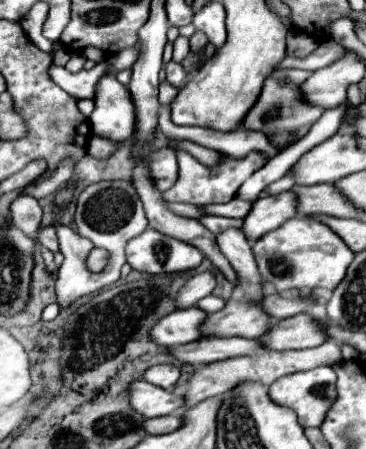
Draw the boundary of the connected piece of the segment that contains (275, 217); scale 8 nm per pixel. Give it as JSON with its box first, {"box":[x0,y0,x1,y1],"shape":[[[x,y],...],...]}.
{"box":[244,190,298,240],"shape":[[[292,190],[280,192],[276,196],[260,198],[252,204],[250,214],[244,218],[244,234],[248,240],[258,240],[270,230],[280,228],[286,220],[298,214],[298,198]]]}

